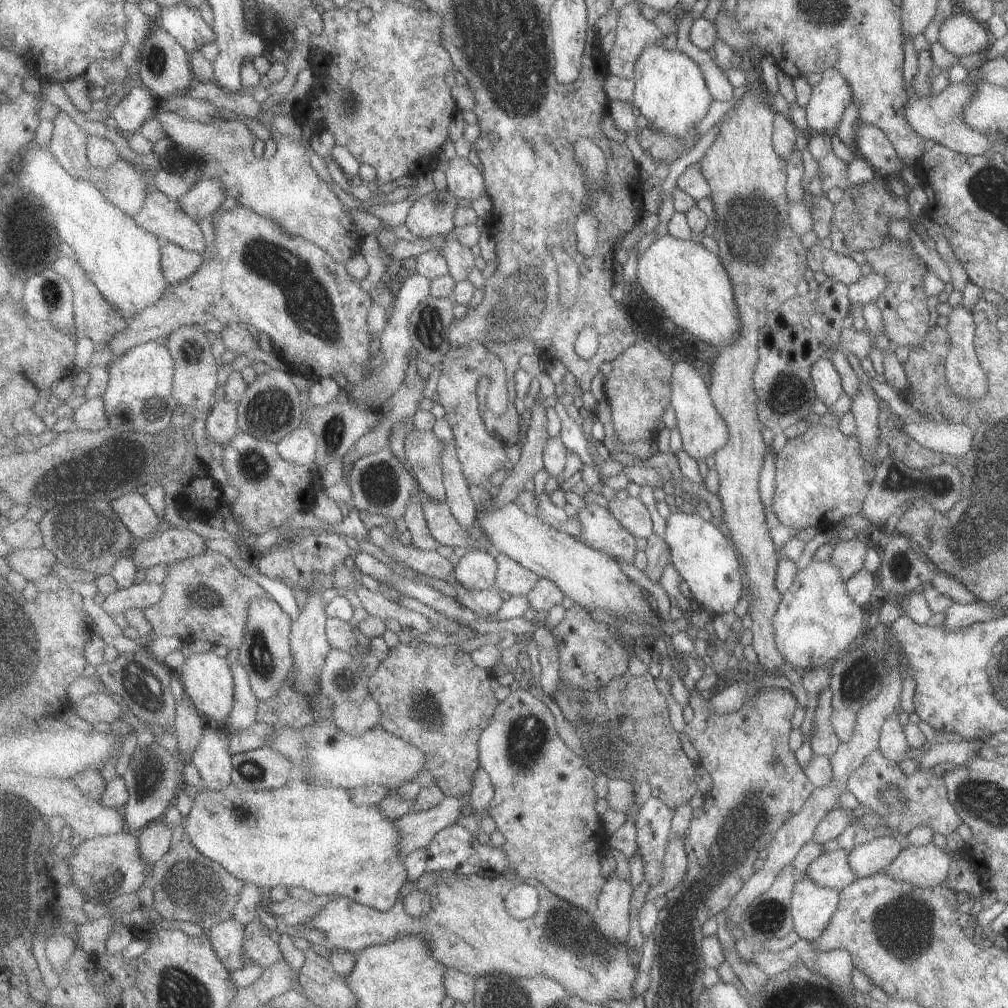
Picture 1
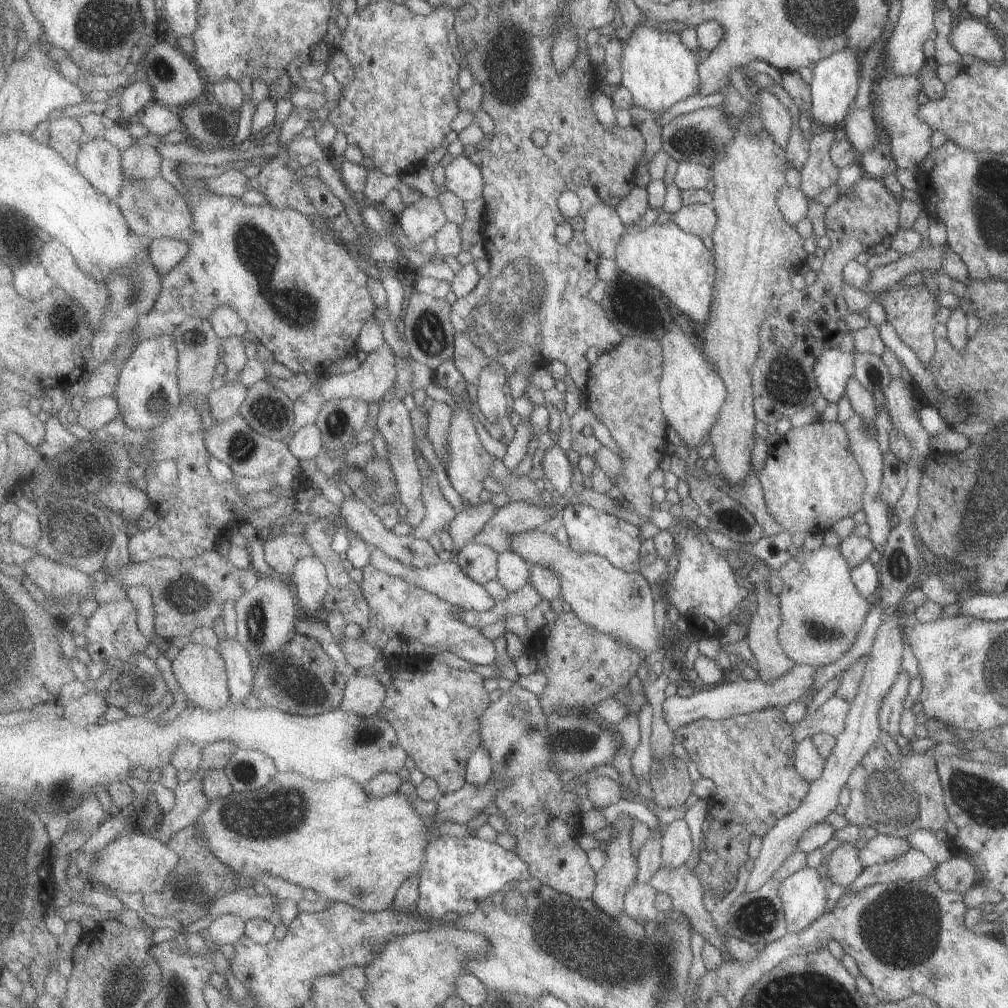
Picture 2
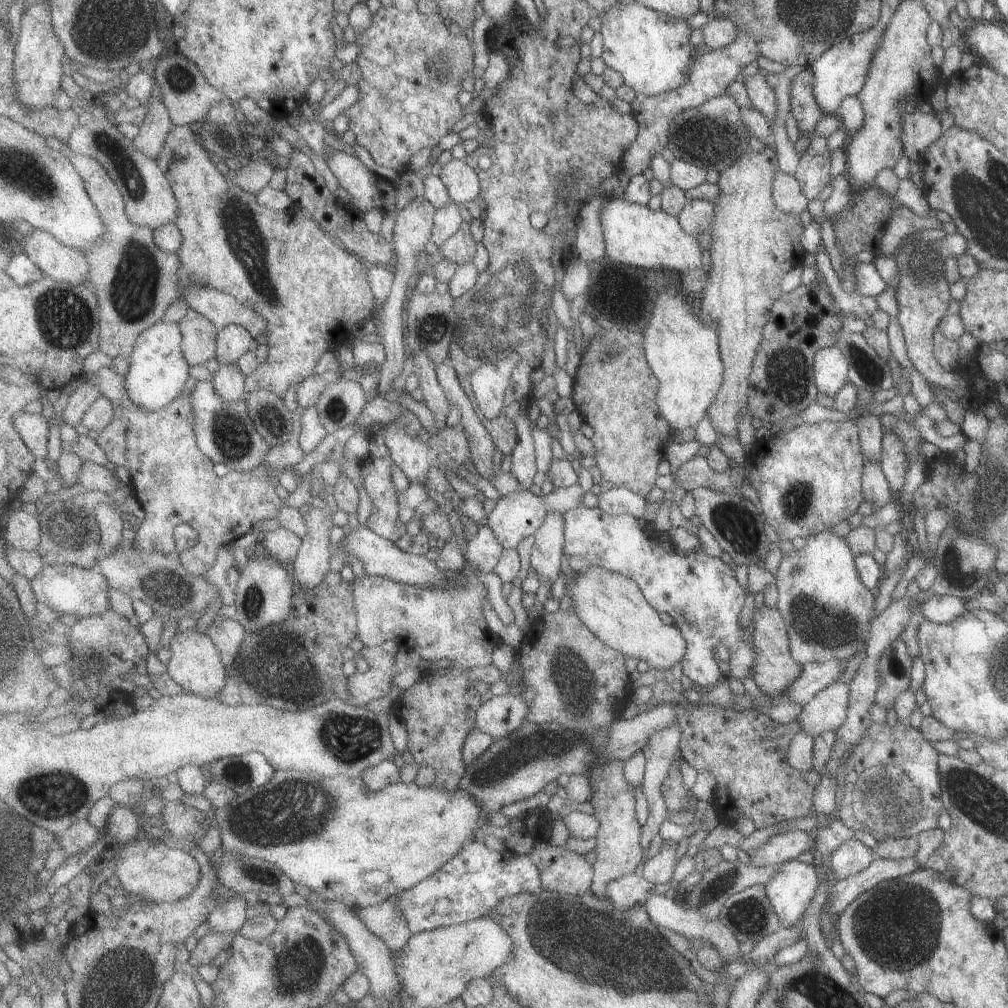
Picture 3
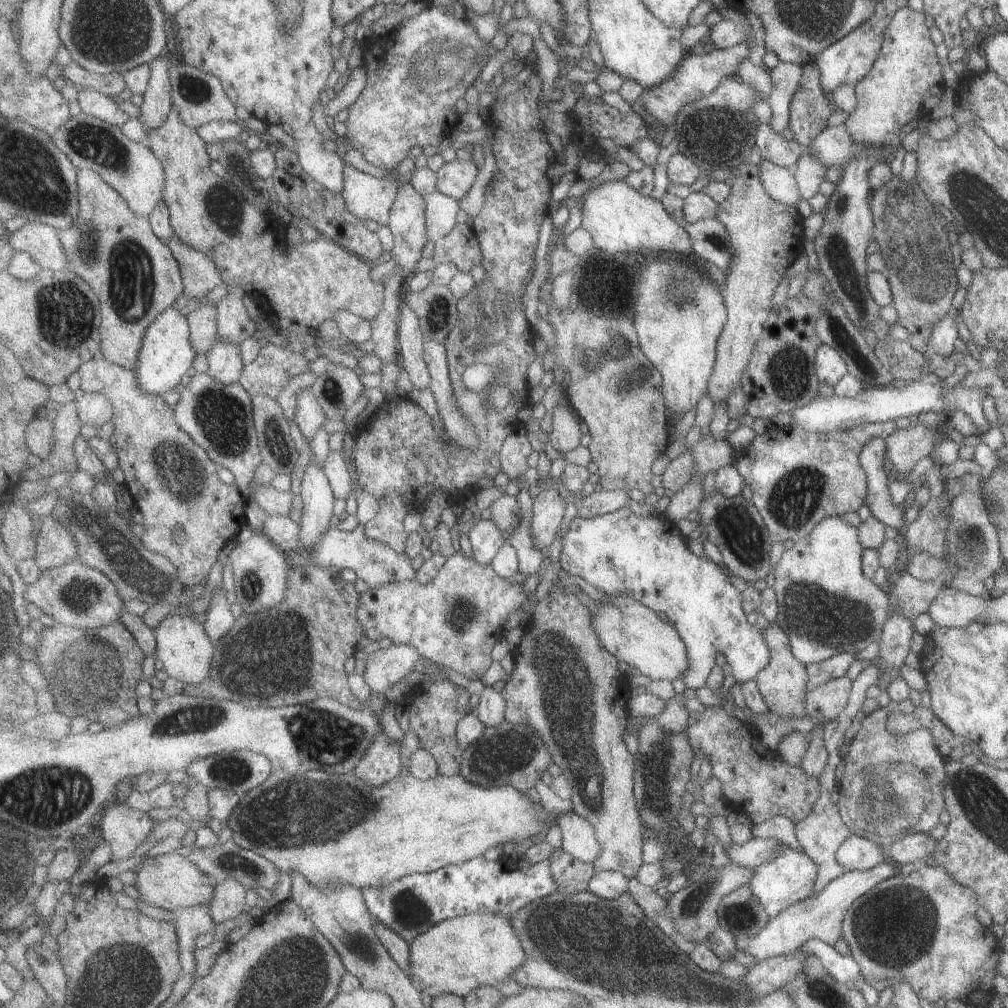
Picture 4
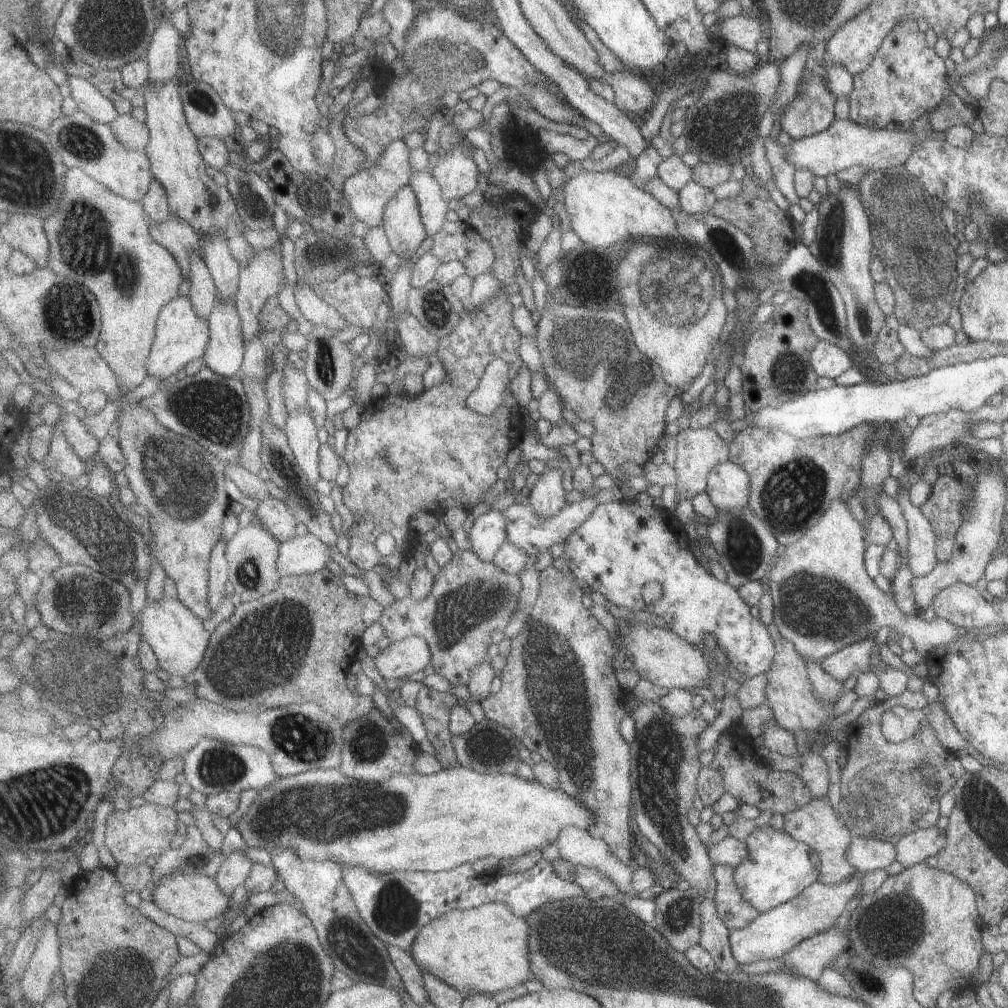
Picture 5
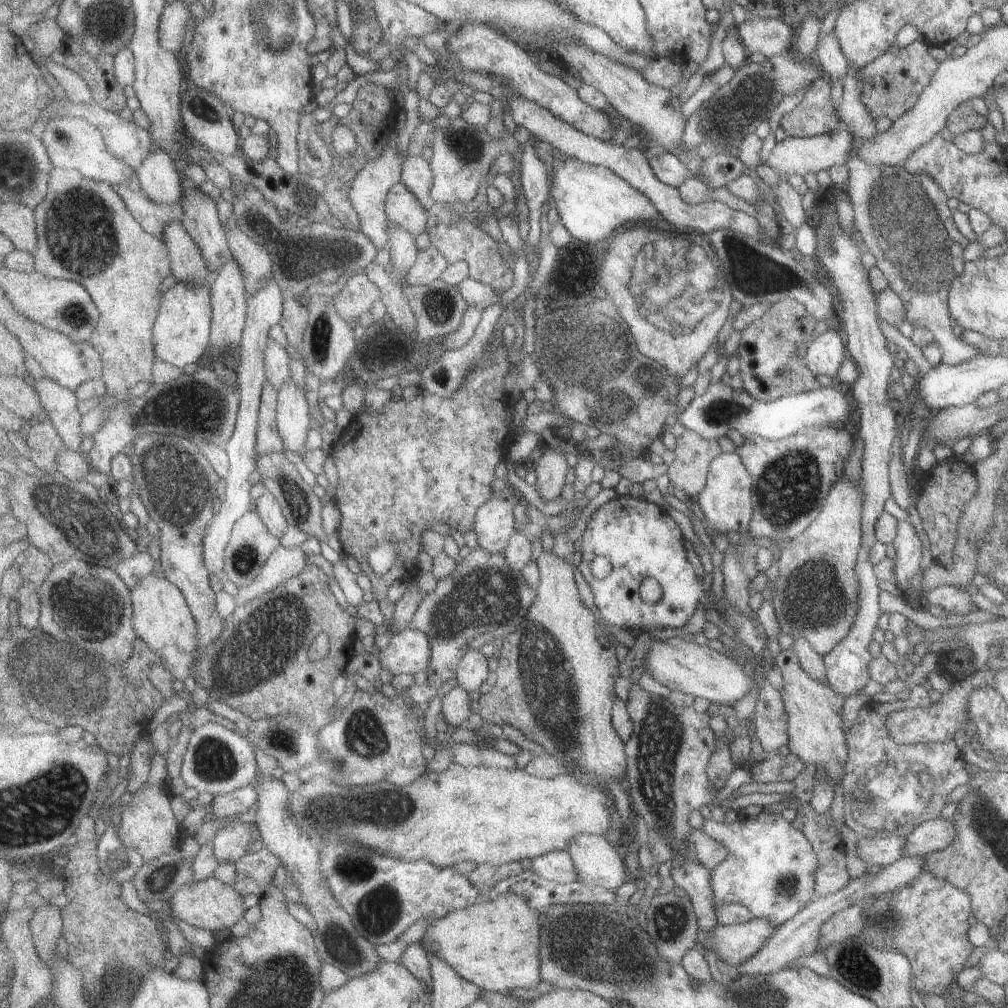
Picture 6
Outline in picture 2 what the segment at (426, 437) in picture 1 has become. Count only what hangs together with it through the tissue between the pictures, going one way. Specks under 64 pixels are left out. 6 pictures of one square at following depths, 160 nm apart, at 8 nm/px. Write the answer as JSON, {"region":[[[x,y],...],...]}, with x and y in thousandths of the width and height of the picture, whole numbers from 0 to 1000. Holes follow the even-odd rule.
{"region":[[[430,468],[424,476],[421,476],[419,494],[423,503],[423,514],[416,522],[410,524],[407,531],[411,534],[424,535],[430,530],[443,526],[453,512],[453,508],[439,492],[434,470]]]}

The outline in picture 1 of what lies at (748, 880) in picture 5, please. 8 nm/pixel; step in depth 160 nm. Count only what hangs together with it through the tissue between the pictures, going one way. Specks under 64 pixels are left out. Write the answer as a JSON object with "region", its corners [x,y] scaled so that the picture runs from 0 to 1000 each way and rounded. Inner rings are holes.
{"region":[[[801,867],[792,870],[785,887],[784,903],[788,909],[788,924],[794,932],[813,931],[823,919],[833,894],[834,884],[813,879]]]}

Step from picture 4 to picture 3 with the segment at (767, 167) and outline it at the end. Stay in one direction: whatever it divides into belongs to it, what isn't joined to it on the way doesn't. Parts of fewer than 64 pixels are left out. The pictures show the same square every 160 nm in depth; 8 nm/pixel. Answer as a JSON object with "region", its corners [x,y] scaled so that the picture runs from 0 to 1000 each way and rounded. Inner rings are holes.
{"region":[[[773,171],[769,173],[768,198],[773,208],[794,214],[802,208],[804,199],[797,192],[794,182],[788,174]]]}

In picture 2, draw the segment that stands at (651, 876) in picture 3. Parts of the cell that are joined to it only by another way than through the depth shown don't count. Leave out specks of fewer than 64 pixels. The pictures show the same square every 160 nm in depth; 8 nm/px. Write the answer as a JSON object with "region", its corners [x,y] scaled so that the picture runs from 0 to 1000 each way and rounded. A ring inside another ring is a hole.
{"region":[[[680,812],[663,817],[659,822],[657,834],[656,863],[674,861],[686,851],[689,843],[686,823]]]}

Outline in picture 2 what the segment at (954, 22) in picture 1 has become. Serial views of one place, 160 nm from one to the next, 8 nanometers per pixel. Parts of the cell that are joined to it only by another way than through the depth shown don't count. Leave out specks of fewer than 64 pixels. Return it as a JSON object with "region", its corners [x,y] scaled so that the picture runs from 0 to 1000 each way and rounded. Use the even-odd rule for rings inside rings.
{"region":[[[953,14],[941,34],[941,44],[951,55],[977,62],[995,62],[995,37],[982,24]]]}

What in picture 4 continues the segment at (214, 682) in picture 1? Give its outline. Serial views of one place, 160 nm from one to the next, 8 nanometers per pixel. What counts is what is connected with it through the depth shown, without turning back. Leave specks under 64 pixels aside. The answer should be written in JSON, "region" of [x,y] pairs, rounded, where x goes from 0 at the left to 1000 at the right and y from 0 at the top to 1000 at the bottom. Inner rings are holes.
{"region":[[[167,609],[152,623],[155,635],[155,654],[169,673],[185,679],[203,678],[212,661],[214,639],[205,630],[202,619],[196,619],[188,609]]]}

